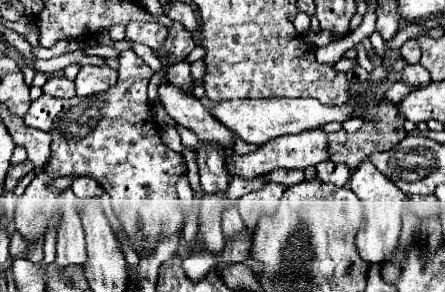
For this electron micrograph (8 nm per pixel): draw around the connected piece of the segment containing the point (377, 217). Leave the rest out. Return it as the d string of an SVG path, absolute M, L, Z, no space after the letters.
M365 159L359 165L359 169L351 175L351 191L363 201L363 213L365 213L365 223L355 237L359 255L365 263L381 263L397 245L405 195L385 175L381 175L369 159Z

